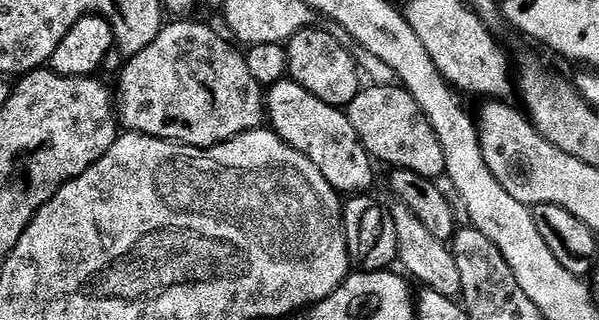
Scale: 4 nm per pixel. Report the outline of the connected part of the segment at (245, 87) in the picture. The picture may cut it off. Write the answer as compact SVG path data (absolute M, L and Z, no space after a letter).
M176 19L173 25L165 24L150 47L123 62L118 74L120 86L114 89L114 108L125 130L175 141L178 145L209 149L240 133L261 128L266 121L266 93L250 73L245 54L239 53L231 40L219 37L208 25L188 20L192 19Z

